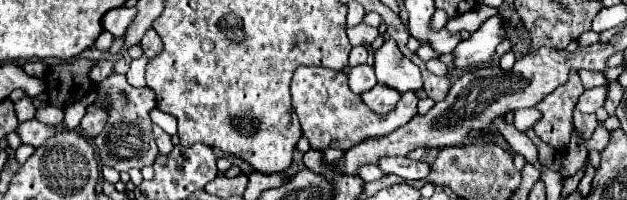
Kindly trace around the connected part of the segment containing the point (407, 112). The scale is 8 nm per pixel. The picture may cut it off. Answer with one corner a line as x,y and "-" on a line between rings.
299,67
291,81
291,95
293,95
293,109
301,121
303,135
309,139
311,149
323,151
325,147
343,147
349,149
351,145
377,135
393,133
399,125
405,125
413,115
417,115
417,95
405,93
397,107
387,115
371,113
363,105
361,95
353,93
347,85
347,75
341,71
325,69
325,67

